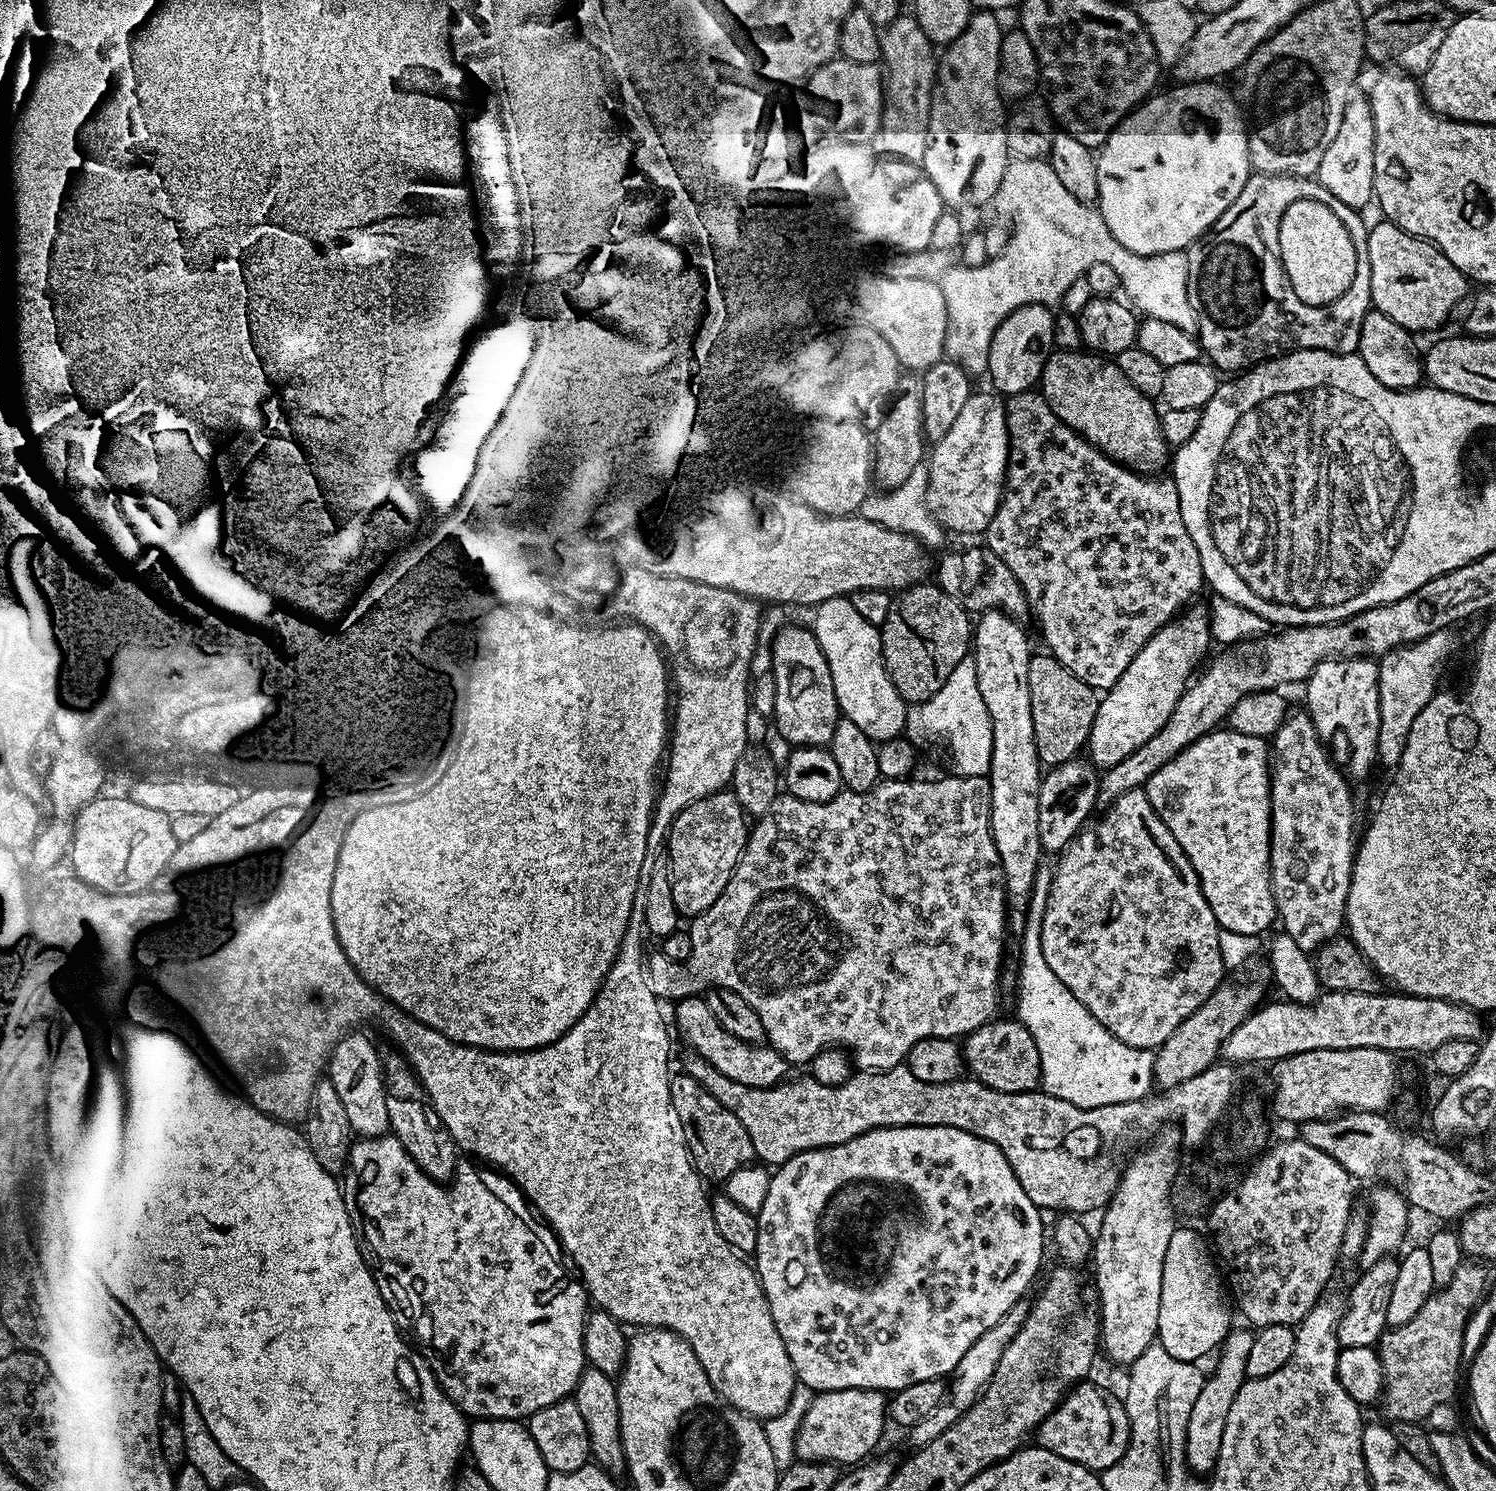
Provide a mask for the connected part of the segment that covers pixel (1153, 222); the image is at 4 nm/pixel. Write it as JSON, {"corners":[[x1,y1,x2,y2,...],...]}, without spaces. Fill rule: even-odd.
{"corners":[[1184,82,1173,92,1153,95,1117,124,1096,156,1096,200,1110,234,1126,250,1157,256,1191,248,1199,236,1230,210,1254,169,1248,149,1245,113,1220,82]]}

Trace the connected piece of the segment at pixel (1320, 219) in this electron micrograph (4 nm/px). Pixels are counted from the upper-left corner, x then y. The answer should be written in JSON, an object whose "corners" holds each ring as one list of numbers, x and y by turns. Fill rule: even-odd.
{"corners":[[1299,199,1287,207,1282,222,1279,223,1279,254,1291,289,1308,306,1321,308,1337,301,1350,288,1357,276,1356,243,1350,238,1339,213,1331,205,1315,202,1314,199]]}

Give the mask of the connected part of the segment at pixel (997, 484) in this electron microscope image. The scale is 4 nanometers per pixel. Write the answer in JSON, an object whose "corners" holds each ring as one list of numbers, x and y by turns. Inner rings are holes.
{"corners":[[977,388,977,390,970,390,962,394,957,393,953,397,950,406,946,406,946,414,940,416,940,421,930,438,930,442,924,445,922,459,924,465,925,498,928,500,929,510,945,525,957,524,960,528,983,529,984,525,988,524,990,518,994,516,994,510,1000,504,1000,495,1004,492,1004,466,1006,461,1004,459,1004,404,1001,397,983,388]]}

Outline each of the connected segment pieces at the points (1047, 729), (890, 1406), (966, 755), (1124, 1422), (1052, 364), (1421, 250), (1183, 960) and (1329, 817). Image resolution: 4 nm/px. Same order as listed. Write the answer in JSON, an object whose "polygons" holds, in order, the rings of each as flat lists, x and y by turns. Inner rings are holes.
{"polygons":[[[1037,655,1032,662,1034,676,1034,706,1038,714,1038,734,1040,735,1040,749,1044,752,1045,761,1052,766,1063,766,1067,760,1077,759,1076,752,1085,747,1088,735,1094,726,1094,720,1100,709,1101,697,1097,689,1091,688,1082,678,1074,678,1070,669,1065,666,1063,659,1052,656]],[[851,1384,850,1386,830,1386,816,1388,809,1398,802,1414,798,1418,796,1430,792,1436,792,1461,801,1467,816,1467,818,1465,835,1464,847,1466,858,1462,870,1450,881,1444,888,1432,888,1427,894,1424,893,1410,898,1399,898,1392,891,1384]],[[975,659,961,660,946,686,934,694,924,709,909,713,908,723,908,737,925,752,936,748,949,775,976,778,987,773,992,750,992,723,990,710,986,710,986,698,982,695,982,678,976,676]],[[1080,1381,1058,1408,1038,1425,1037,1445,1095,1472,1108,1469,1122,1458,1129,1446,1130,1422,1124,1401,1116,1393,1090,1382]],[[1053,347,1043,353,1036,367,1034,392,1062,427,1073,428,1125,468,1141,474,1156,474,1164,463,1164,467,1169,463,1170,445,1160,432,1161,413,1152,405,1155,404,1153,397,1144,396,1142,390,1130,386,1111,359,1084,350,1071,352]],[[1383,222,1373,223,1368,229,1368,249,1370,250,1370,294,1372,306,1375,311,1386,314,1386,318,1394,318,1398,326,1402,326,1407,332,1421,334,1420,332,1432,332,1440,328,1448,320,1448,315,1463,302,1467,301,1470,281,1467,276,1442,254,1439,248,1430,240,1418,236,1411,236,1406,230,1402,230,1397,224]],[[1135,788,1122,794,1122,798,1118,798,1105,812,1108,813,1096,825,1093,823,1081,831,1062,858,1064,901,1060,904,1056,921,1053,919,1050,924,1051,954,1054,966,1066,978,1070,994,1074,994,1074,998,1078,998,1078,1002,1082,1002,1082,1006,1086,1006,1086,1010,1090,1010,1090,1014,1094,1014,1094,1018,1098,1018,1098,1022,1102,1022,1102,1026,1106,1026,1106,1030,1114,1034,1114,1038,1126,1042,1126,1046,1155,1050,1162,1046,1162,1042,1166,1042,1166,1038,1170,1038,1170,1034,1174,1034,1174,1030,1178,1030,1178,1026,1182,1026,1182,1022,1186,1022,1186,1018,1190,1018,1190,1014,1194,1014,1194,1010,1198,1010,1198,1006,1202,1006,1202,1002,1206,1002,1206,998,1210,998,1210,994,1214,994,1216,988,1225,983,1226,969,1222,950,1219,949,1221,926,1200,889,1200,879,1190,858,1186,858,1170,826,1166,826,1154,806,1150,806,1150,798,1144,788]],[[1304,710,1293,711,1275,734,1274,767,1270,772,1272,897,1276,899,1279,919,1284,919,1283,931,1309,954,1315,953,1315,948,1322,947,1327,940,1328,943,1335,941,1346,924,1352,865,1356,862,1358,847,1356,800,1352,797,1351,787,1348,777,1328,755,1311,715]]]}

